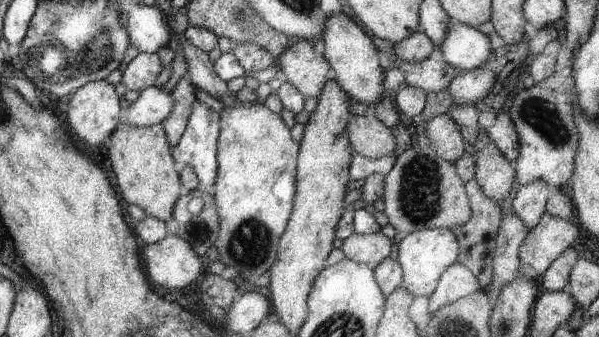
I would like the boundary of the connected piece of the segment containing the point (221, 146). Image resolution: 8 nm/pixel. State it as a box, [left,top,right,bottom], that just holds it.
[180,37,300,277]

